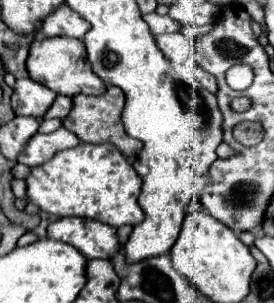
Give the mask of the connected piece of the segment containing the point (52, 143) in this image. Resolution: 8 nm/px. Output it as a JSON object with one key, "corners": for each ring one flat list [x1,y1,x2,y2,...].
{"corners":[[58,128,50,134,38,132,36,136,32,136,32,140,28,140,24,152,16,160,26,166,38,166,38,164,44,164,46,160,50,160,56,152,74,148,76,144,80,144,80,140,66,128]]}

